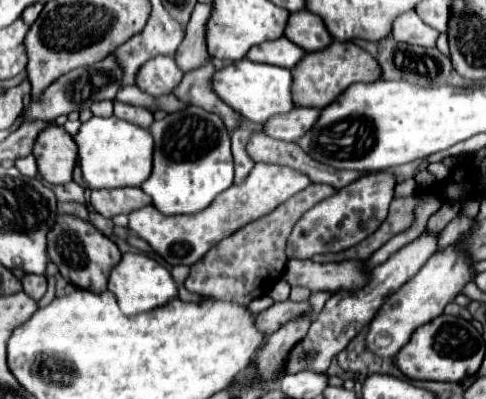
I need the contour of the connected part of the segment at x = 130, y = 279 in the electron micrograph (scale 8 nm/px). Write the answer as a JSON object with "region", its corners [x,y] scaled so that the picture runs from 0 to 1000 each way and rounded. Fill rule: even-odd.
{"region":[[[274,632],[253,637],[245,662],[228,672],[228,687],[224,687],[224,702],[220,702],[220,727],[237,737],[241,762],[245,762],[245,772],[257,792],[274,792],[274,787],[286,787],[286,782],[307,782],[307,777],[315,777],[323,767],[335,767],[348,752],[368,742],[364,737],[364,712],[352,697],[344,672],[335,672],[323,652],[315,652],[298,637],[274,637]]]}

